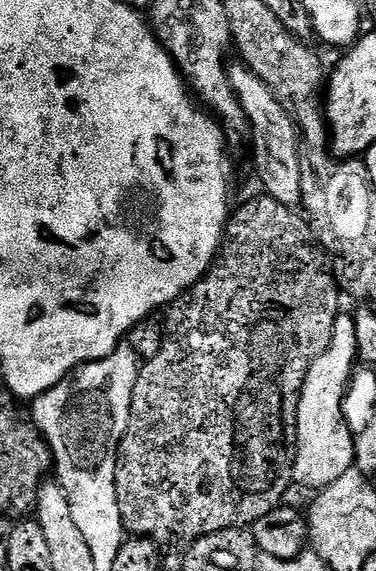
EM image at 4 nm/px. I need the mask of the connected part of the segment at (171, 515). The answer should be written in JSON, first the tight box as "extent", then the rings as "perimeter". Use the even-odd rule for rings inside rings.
{"extent":[115,193,342,549],"perimeter":[[[260,193],[257,199],[252,199],[249,203],[244,203],[240,208],[231,212],[228,225],[226,228],[227,242],[223,244],[222,250],[212,268],[204,278],[199,279],[194,286],[188,291],[184,292],[180,298],[175,299],[174,302],[167,308],[168,321],[166,320],[166,334],[164,336],[164,343],[158,350],[157,355],[147,360],[140,367],[140,376],[133,380],[132,391],[129,392],[128,397],[128,413],[125,415],[124,429],[120,436],[117,436],[116,443],[118,450],[115,457],[115,475],[116,475],[116,492],[118,493],[118,509],[122,513],[122,523],[125,532],[137,538],[151,539],[157,546],[168,549],[183,549],[191,548],[192,544],[200,538],[201,535],[209,535],[215,531],[225,531],[231,527],[239,527],[241,529],[247,528],[258,521],[260,517],[266,516],[272,510],[281,506],[285,502],[284,494],[288,491],[288,486],[293,486],[294,480],[292,477],[292,465],[296,462],[296,418],[298,417],[298,405],[300,404],[300,394],[304,388],[304,379],[308,376],[308,371],[312,368],[312,360],[317,359],[322,353],[326,353],[326,349],[332,340],[332,330],[336,324],[336,319],[342,314],[342,307],[340,307],[340,291],[336,288],[338,284],[337,276],[328,268],[330,259],[325,254],[320,243],[315,239],[315,233],[311,231],[311,225],[299,210],[287,207],[280,204],[274,197]]]}

